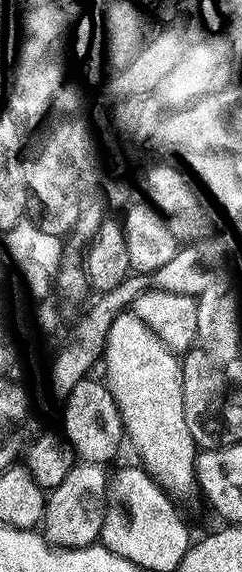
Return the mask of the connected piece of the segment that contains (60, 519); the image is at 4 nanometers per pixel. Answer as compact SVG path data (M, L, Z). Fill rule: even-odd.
M94 461L74 463L71 471L67 471L63 483L59 487L48 490L45 499L45 516L43 518L43 536L51 545L59 549L82 549L93 545L101 533L101 524L105 521L105 490L109 488L110 474L105 465Z

